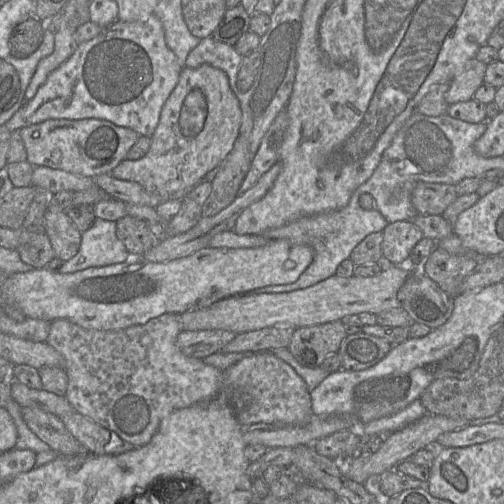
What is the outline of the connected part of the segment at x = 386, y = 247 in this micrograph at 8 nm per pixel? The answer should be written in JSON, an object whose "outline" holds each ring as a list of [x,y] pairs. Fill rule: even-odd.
{"outline":[[[395,221],[383,230],[382,260],[388,265],[408,265],[415,245],[424,237],[411,221]]]}

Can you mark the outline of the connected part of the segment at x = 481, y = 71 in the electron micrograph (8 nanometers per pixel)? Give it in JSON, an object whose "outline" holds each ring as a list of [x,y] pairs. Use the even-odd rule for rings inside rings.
{"outline":[[[476,57],[466,63],[462,71],[450,81],[450,88],[445,94],[449,106],[474,98],[474,93],[484,83],[486,66]]]}

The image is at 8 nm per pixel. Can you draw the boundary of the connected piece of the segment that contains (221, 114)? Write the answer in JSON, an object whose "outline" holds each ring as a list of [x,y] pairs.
{"outline":[[[209,64],[197,68],[183,67],[179,81],[165,101],[159,123],[151,136],[149,151],[138,160],[123,160],[109,174],[120,180],[133,181],[143,186],[148,192],[168,199],[171,194],[191,190],[204,181],[205,175],[218,167],[232,150],[239,136],[242,112],[239,101],[229,85],[227,74]]]}

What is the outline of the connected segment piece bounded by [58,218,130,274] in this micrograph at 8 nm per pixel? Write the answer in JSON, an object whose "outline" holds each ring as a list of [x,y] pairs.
{"outline":[[[96,218],[92,226],[82,233],[77,254],[63,262],[58,272],[67,274],[123,263],[129,257],[130,253],[116,236],[116,222]]]}

